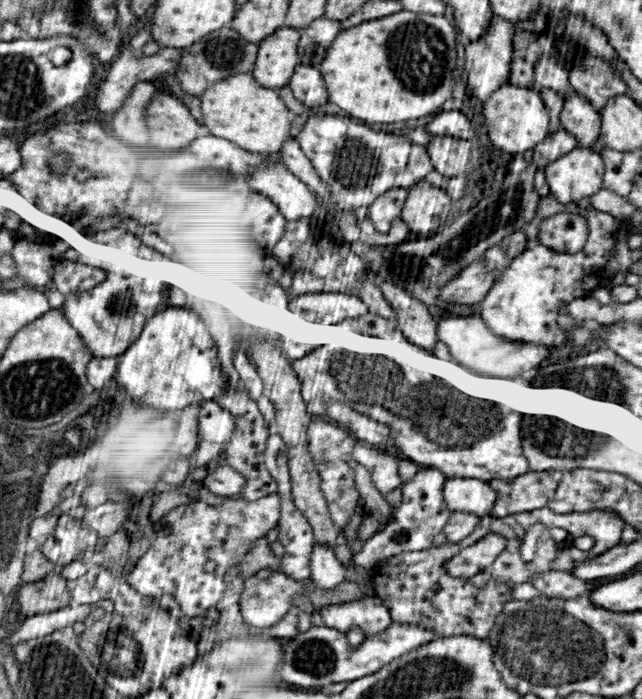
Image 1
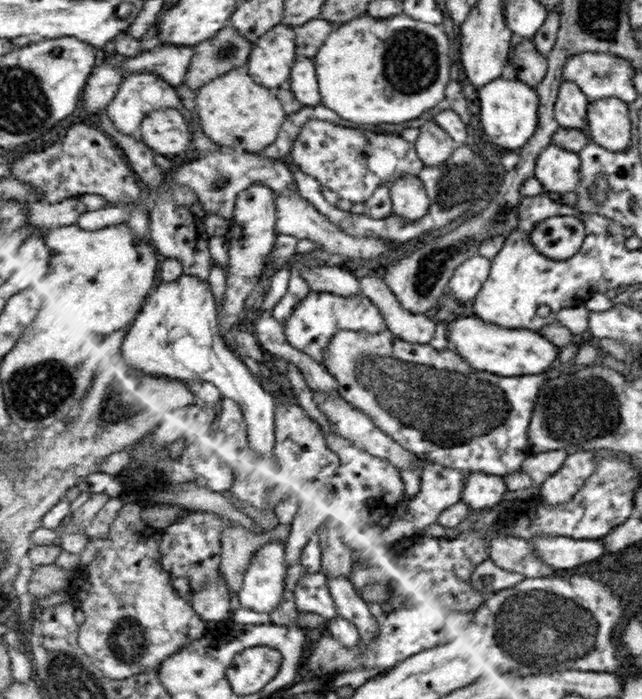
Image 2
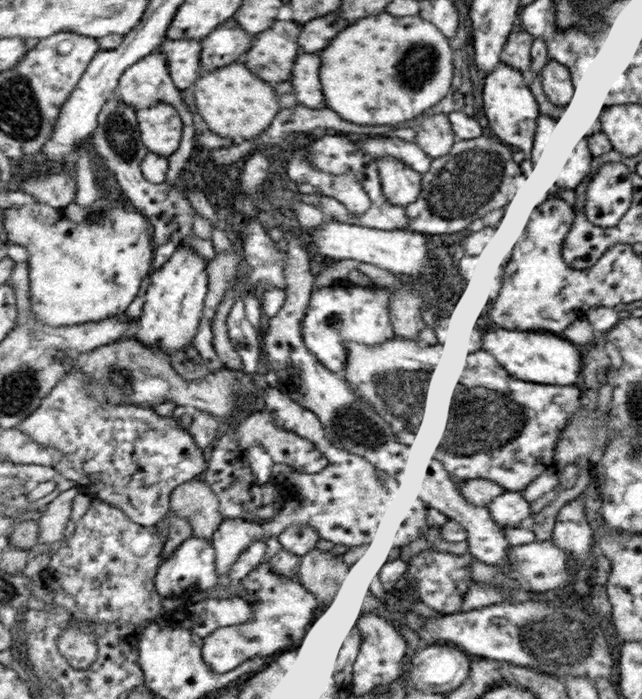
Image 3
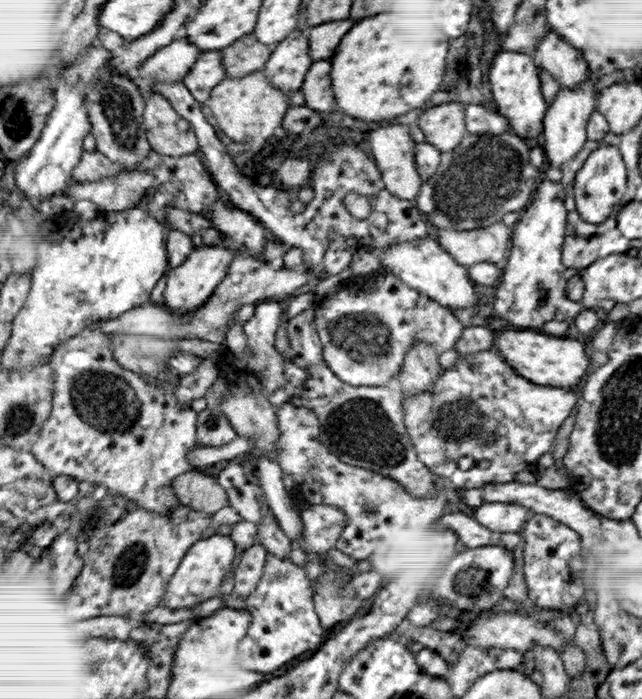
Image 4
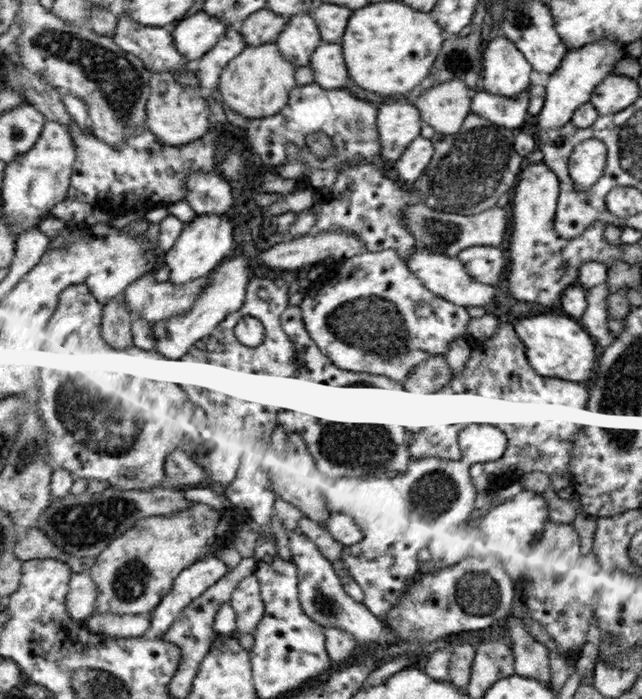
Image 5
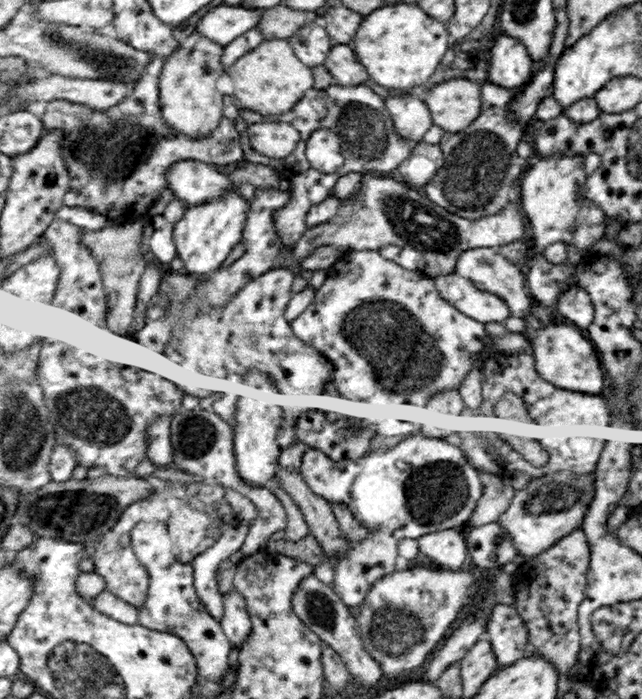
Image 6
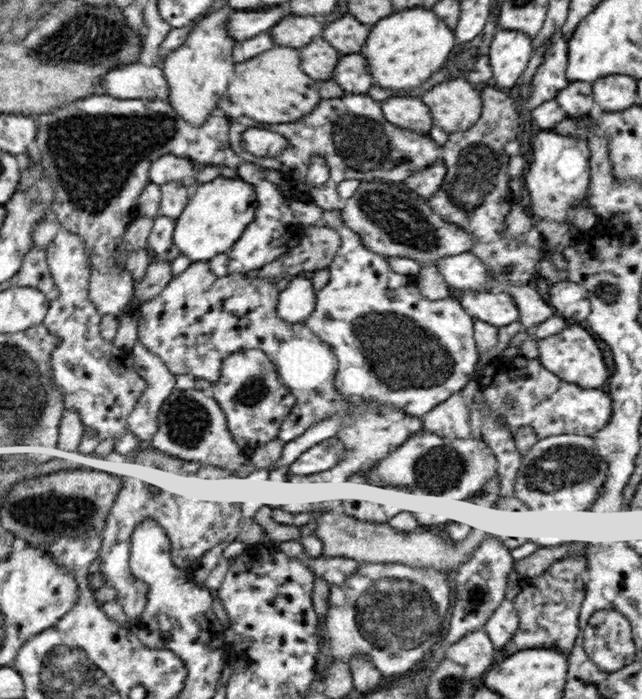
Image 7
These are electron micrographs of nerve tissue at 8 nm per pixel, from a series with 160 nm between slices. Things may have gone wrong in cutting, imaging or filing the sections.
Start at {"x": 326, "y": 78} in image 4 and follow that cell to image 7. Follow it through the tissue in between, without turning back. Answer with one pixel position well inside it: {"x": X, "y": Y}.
{"x": 354, "y": 76}

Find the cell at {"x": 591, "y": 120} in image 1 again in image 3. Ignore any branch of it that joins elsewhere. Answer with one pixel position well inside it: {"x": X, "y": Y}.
{"x": 556, "y": 81}

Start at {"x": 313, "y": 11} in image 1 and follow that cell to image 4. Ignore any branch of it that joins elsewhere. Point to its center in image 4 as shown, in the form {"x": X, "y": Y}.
{"x": 328, "y": 6}

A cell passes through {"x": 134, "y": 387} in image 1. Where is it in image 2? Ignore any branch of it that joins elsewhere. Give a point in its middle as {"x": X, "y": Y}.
{"x": 177, "y": 336}

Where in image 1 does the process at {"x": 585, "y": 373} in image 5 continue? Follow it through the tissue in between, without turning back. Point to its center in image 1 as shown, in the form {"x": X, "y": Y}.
{"x": 472, "y": 344}

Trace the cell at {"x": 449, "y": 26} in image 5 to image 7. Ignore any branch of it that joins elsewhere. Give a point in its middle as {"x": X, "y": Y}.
{"x": 476, "y": 9}

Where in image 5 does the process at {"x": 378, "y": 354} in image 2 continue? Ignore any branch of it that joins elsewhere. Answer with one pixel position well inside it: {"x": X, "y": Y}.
{"x": 540, "y": 428}

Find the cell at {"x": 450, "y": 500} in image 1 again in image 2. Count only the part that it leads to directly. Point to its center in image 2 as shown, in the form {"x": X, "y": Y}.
{"x": 481, "y": 490}

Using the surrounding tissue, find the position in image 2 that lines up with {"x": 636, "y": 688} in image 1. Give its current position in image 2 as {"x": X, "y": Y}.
{"x": 636, "y": 670}

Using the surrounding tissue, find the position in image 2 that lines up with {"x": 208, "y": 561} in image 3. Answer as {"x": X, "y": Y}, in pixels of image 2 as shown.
{"x": 232, "y": 576}

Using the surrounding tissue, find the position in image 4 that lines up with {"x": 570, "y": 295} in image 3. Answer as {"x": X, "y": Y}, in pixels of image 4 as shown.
{"x": 563, "y": 296}

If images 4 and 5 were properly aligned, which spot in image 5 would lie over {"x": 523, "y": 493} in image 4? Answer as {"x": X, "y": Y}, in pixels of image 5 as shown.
{"x": 522, "y": 496}

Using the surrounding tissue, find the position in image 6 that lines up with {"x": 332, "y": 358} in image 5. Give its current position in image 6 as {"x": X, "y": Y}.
{"x": 337, "y": 367}

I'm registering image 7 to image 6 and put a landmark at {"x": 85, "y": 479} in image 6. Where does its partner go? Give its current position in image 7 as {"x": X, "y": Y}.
{"x": 83, "y": 475}

